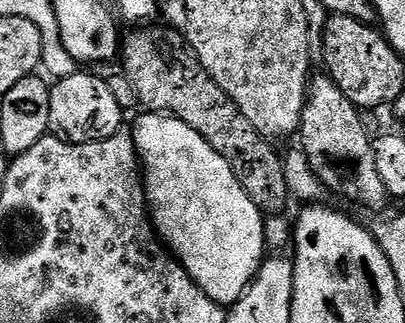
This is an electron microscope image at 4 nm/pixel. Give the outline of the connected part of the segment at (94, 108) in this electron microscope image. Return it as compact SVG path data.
M77 73L51 84L48 130L64 143L97 143L122 130L125 112L114 101L107 78Z

